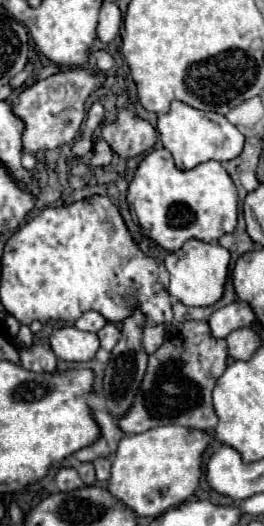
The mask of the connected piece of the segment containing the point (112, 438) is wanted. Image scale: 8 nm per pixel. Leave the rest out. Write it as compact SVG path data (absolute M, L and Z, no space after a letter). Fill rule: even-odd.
M92 409L92 415L94 415L94 421L98 423L98 427L100 427L100 437L98 437L96 443L74 453L74 457L78 461L94 461L98 457L112 455L118 447L118 441L124 437L124 433L114 425L114 419L108 411Z

